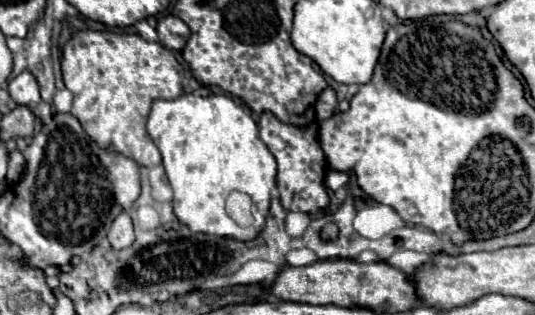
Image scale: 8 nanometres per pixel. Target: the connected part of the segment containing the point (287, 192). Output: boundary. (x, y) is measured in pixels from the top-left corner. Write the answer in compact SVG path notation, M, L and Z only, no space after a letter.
M264 111L260 115L260 139L268 145L272 155L278 161L278 191L280 191L280 203L286 211L302 211L308 215L316 215L324 211L330 203L326 187L324 187L324 175L328 169L324 151L318 141L318 123L310 123L306 127L296 127L290 123L282 123L274 113Z

